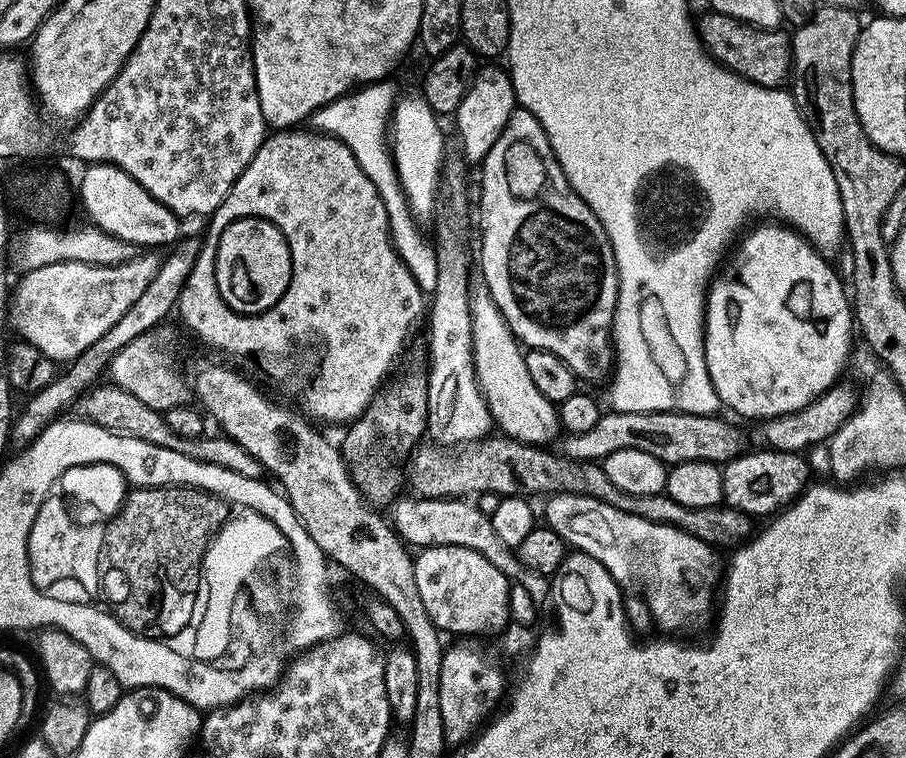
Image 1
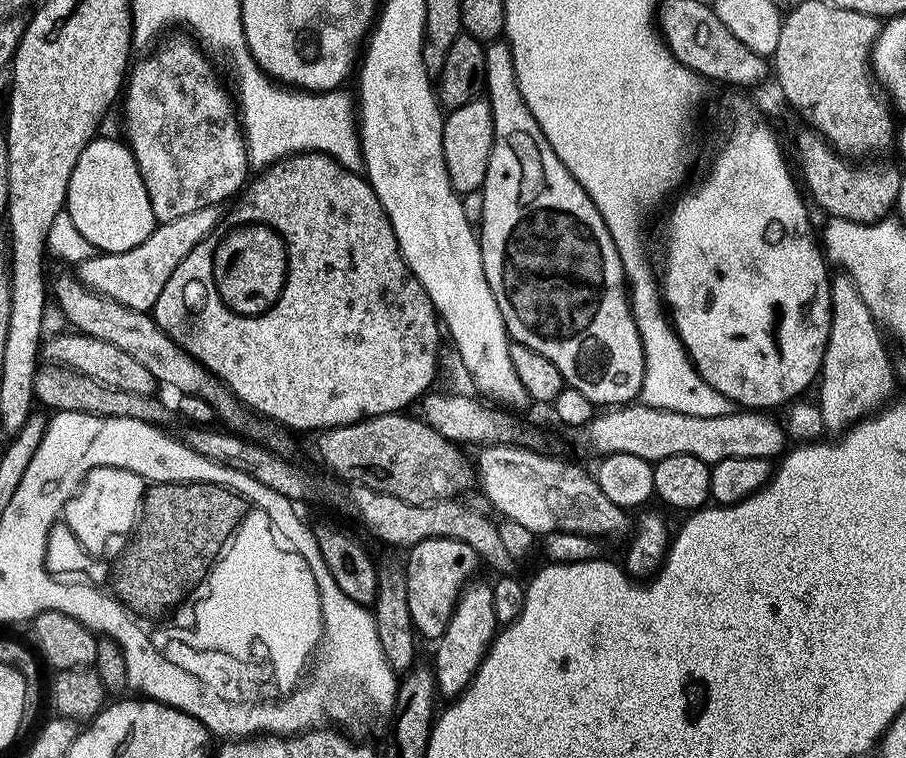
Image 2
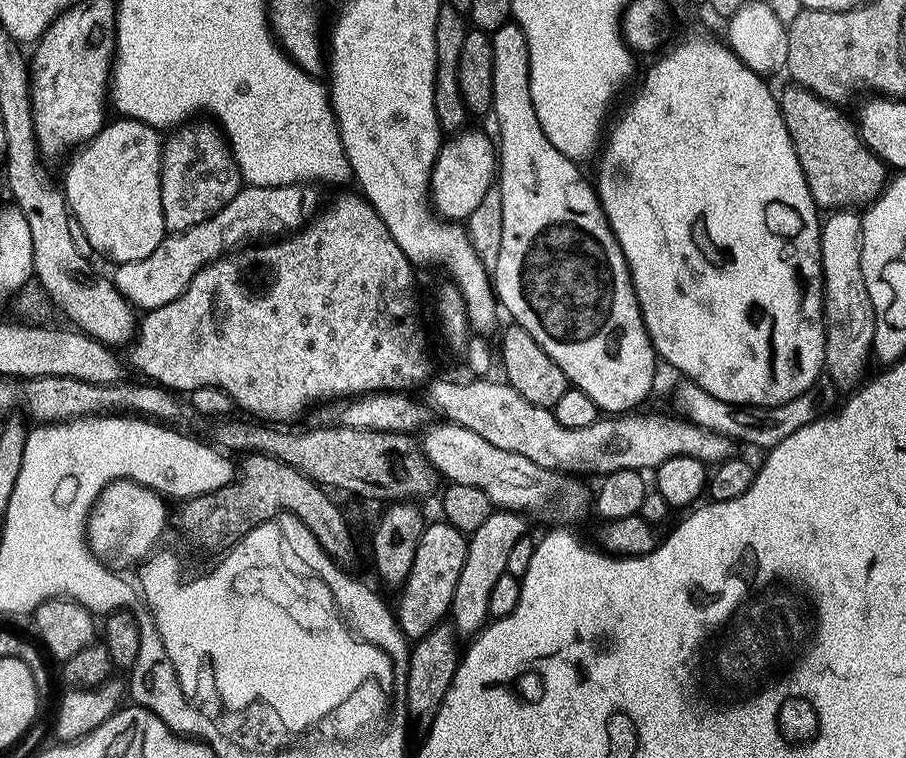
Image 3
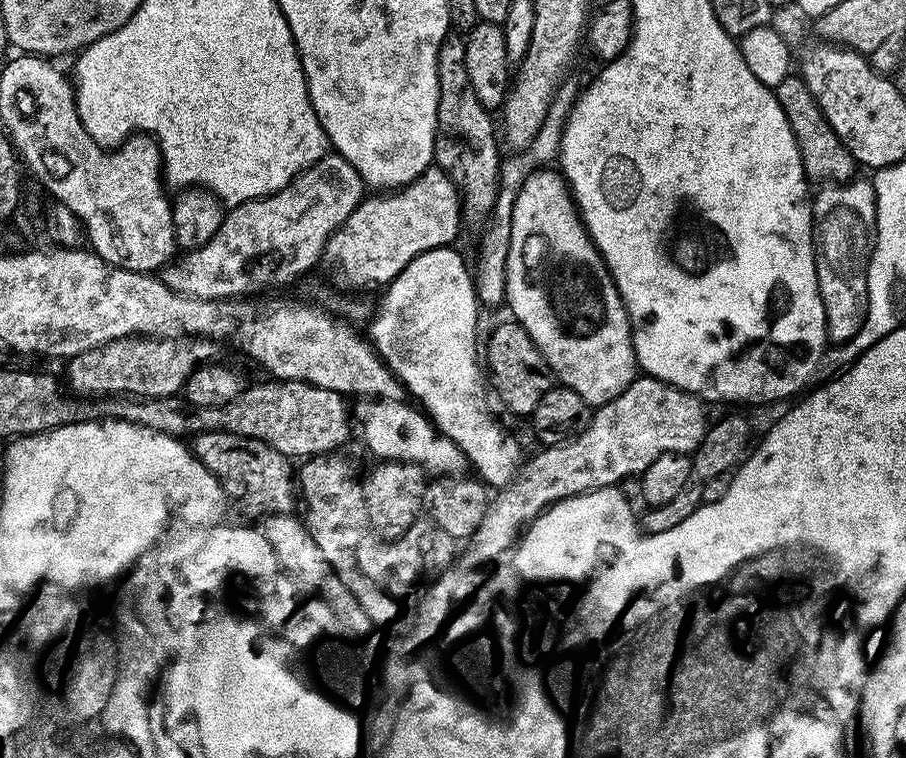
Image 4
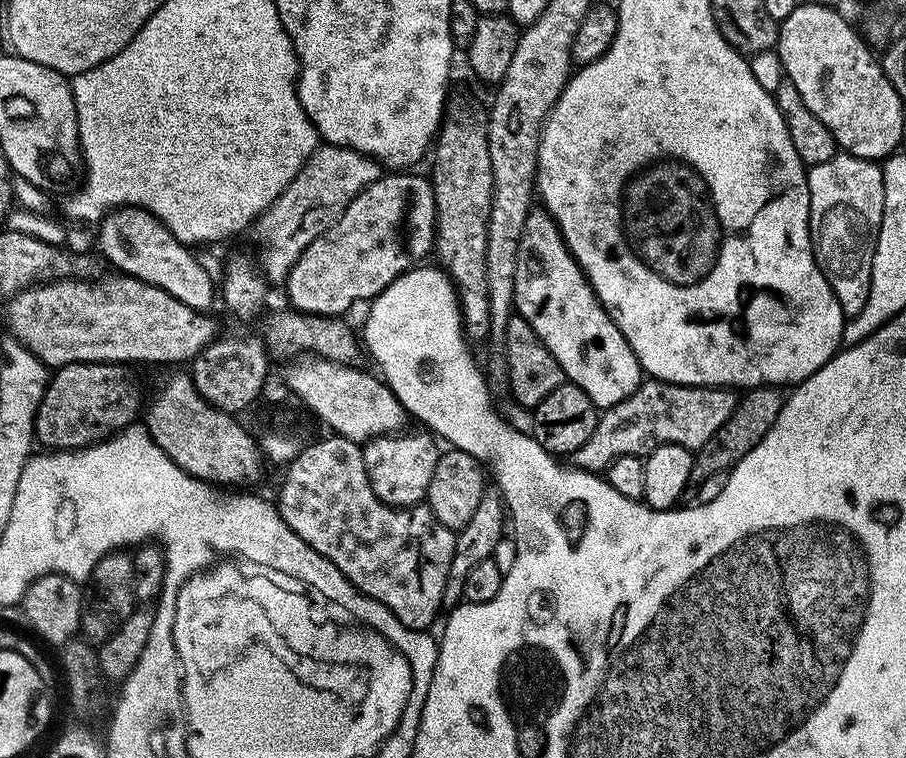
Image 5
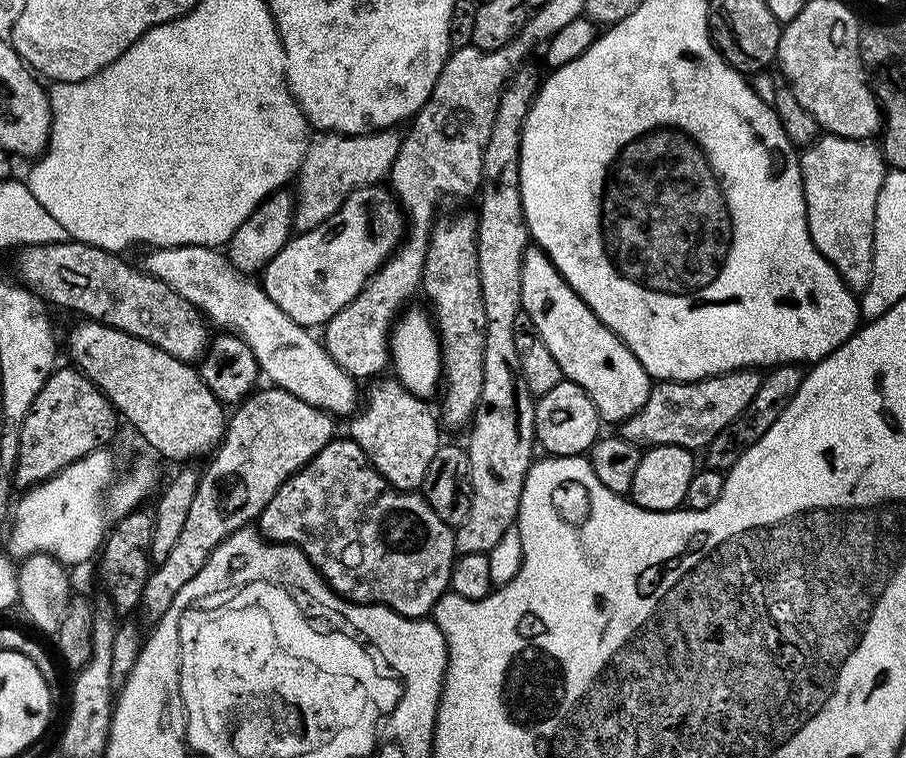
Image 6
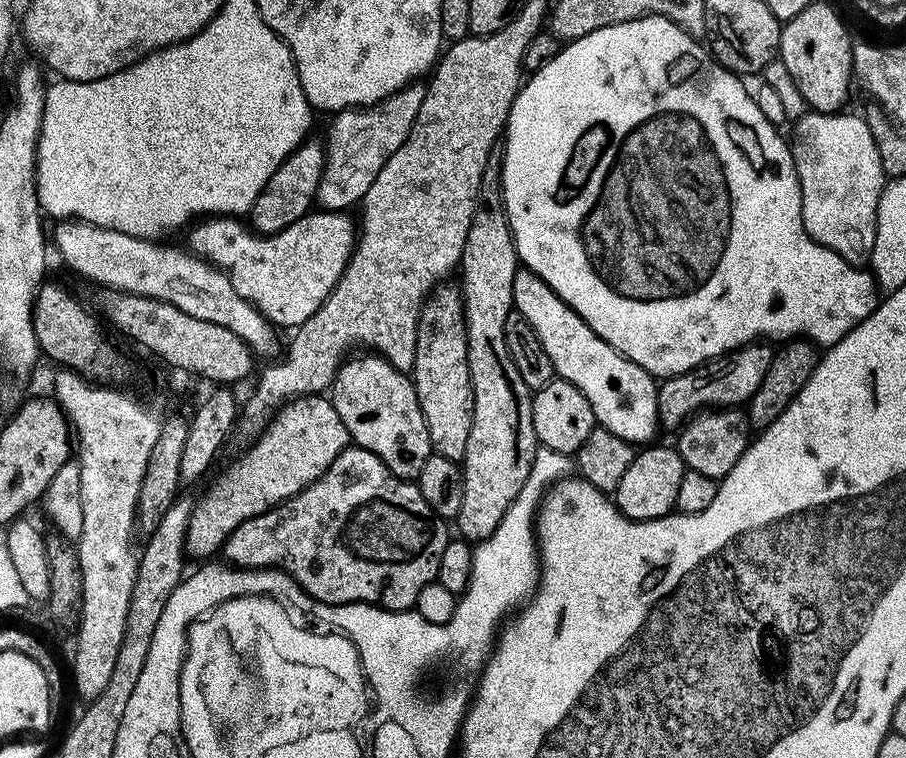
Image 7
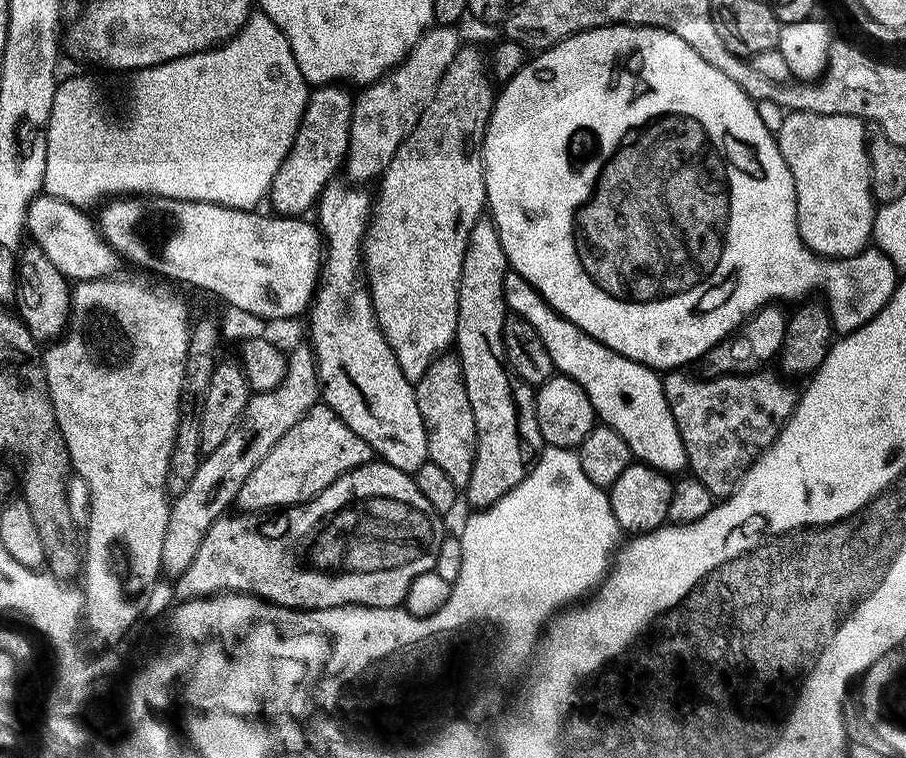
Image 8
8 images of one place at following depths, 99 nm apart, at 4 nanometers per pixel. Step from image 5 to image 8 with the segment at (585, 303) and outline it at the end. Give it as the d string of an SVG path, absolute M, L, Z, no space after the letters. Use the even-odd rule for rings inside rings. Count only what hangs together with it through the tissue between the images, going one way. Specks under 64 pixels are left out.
M511 270L506 274L504 302L509 313L526 318L526 322L538 330L542 342L546 342L546 350L550 350L553 369L561 376L569 376L578 382L578 386L582 386L582 390L586 390L597 417L622 434L626 446L630 446L637 461L649 464L651 468L665 474L683 473L688 468L688 455L678 434L674 414L670 414L670 406L666 402L664 381L653 369L619 356L614 349L574 326L574 322L565 316L557 314L540 297L540 291L526 282L526 278L522 278L522 274Z

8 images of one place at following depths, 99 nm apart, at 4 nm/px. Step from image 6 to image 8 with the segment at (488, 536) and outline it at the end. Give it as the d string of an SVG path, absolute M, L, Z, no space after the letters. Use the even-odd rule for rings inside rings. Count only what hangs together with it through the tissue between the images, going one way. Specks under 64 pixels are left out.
M481 218L470 230L468 249L462 258L462 274L458 286L458 322L454 352L462 366L462 374L466 382L466 394L470 394L470 410L474 410L476 423L476 457L474 470L470 470L470 482L466 489L468 500L473 509L489 508L498 498L510 494L518 482L528 475L529 468L536 463L541 449L545 447L542 434L538 430L536 417L536 401L529 385L513 374L504 356L502 342L502 326L505 316L509 315L508 306L504 302L504 279L510 271L506 258L506 250L502 250L502 238L498 238L498 230L491 219Z

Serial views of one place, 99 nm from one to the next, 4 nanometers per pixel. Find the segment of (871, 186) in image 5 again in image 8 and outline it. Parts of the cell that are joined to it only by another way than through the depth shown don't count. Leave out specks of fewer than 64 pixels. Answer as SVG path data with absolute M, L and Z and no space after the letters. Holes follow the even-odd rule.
M788 112L775 138L794 178L798 230L808 250L820 256L843 258L857 256L869 247L877 205L868 176L865 121L858 116Z

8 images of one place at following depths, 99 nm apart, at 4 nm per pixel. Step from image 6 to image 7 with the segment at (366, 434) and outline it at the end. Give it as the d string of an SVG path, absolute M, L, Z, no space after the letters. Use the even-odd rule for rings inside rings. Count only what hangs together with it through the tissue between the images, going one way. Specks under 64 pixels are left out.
M356 354L345 359L336 371L330 399L338 418L346 422L355 447L370 450L395 476L411 481L419 477L422 466L434 453L411 375L400 372L379 354Z

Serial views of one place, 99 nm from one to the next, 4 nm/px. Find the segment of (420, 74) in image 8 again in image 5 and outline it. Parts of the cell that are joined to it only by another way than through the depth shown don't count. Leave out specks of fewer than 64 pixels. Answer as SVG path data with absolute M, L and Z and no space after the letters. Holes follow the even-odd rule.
M321 143L306 158L302 170L282 190L282 194L254 221L256 240L260 243L258 263L273 285L283 285L294 262L354 202L356 195L382 175L382 168L370 156L337 144Z

